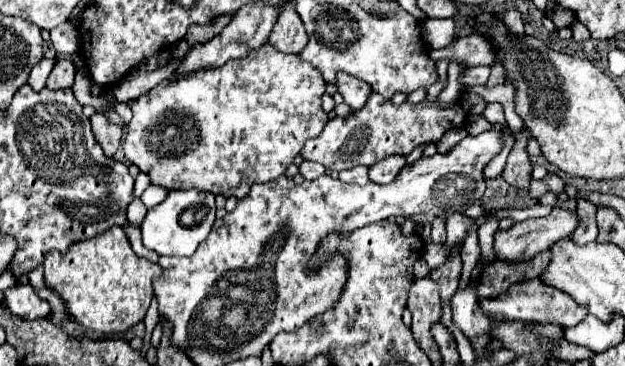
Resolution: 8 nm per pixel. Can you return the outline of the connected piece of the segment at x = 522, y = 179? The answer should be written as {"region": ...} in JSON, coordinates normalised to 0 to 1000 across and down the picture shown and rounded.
{"region":[[[834,352],[830,363],[818,363],[818,369],[821,369],[824,391],[811,429],[811,451],[805,462],[805,489],[827,516],[846,516],[846,495],[850,495],[850,445],[846,445],[846,423],[843,423],[846,374],[840,369],[840,352]]]}

